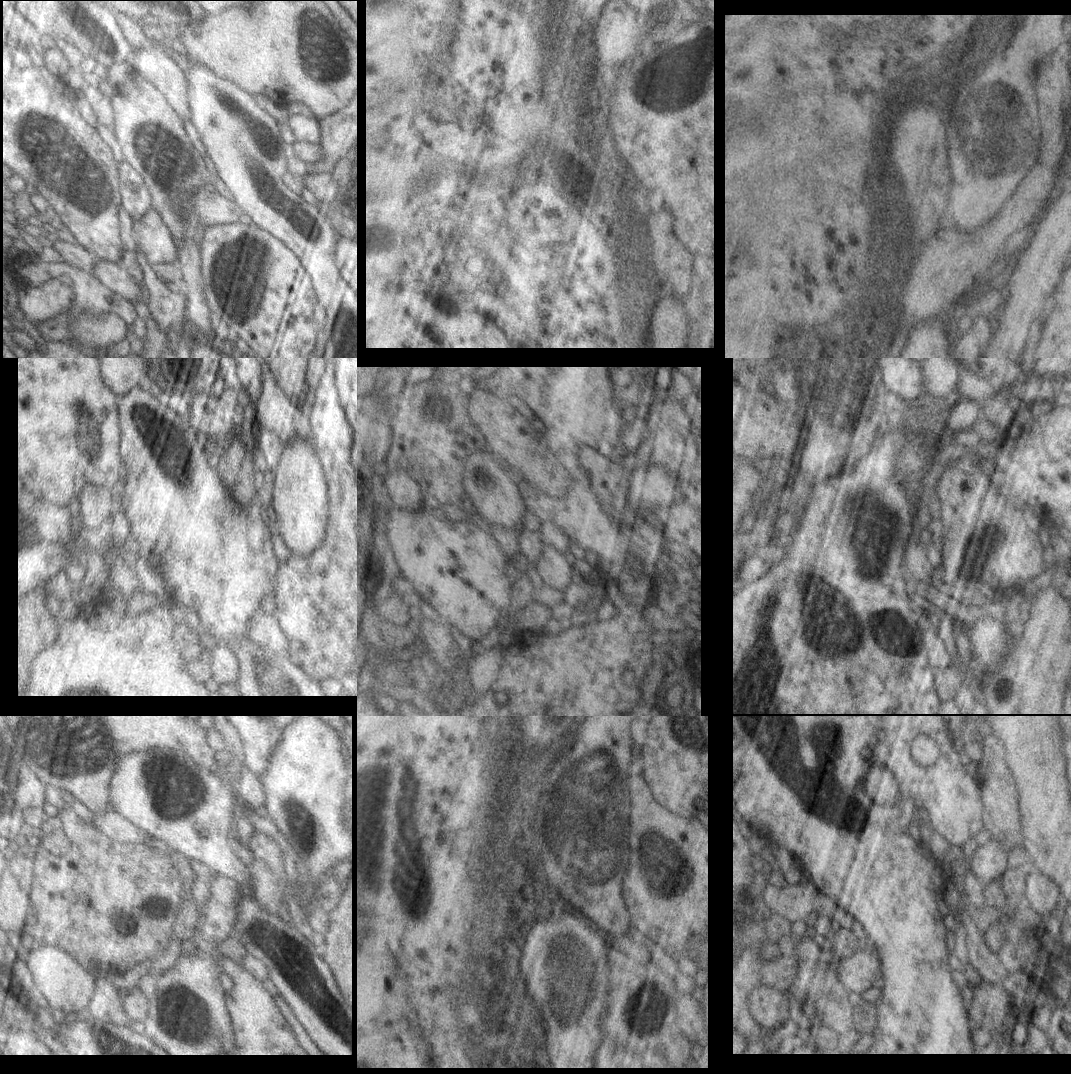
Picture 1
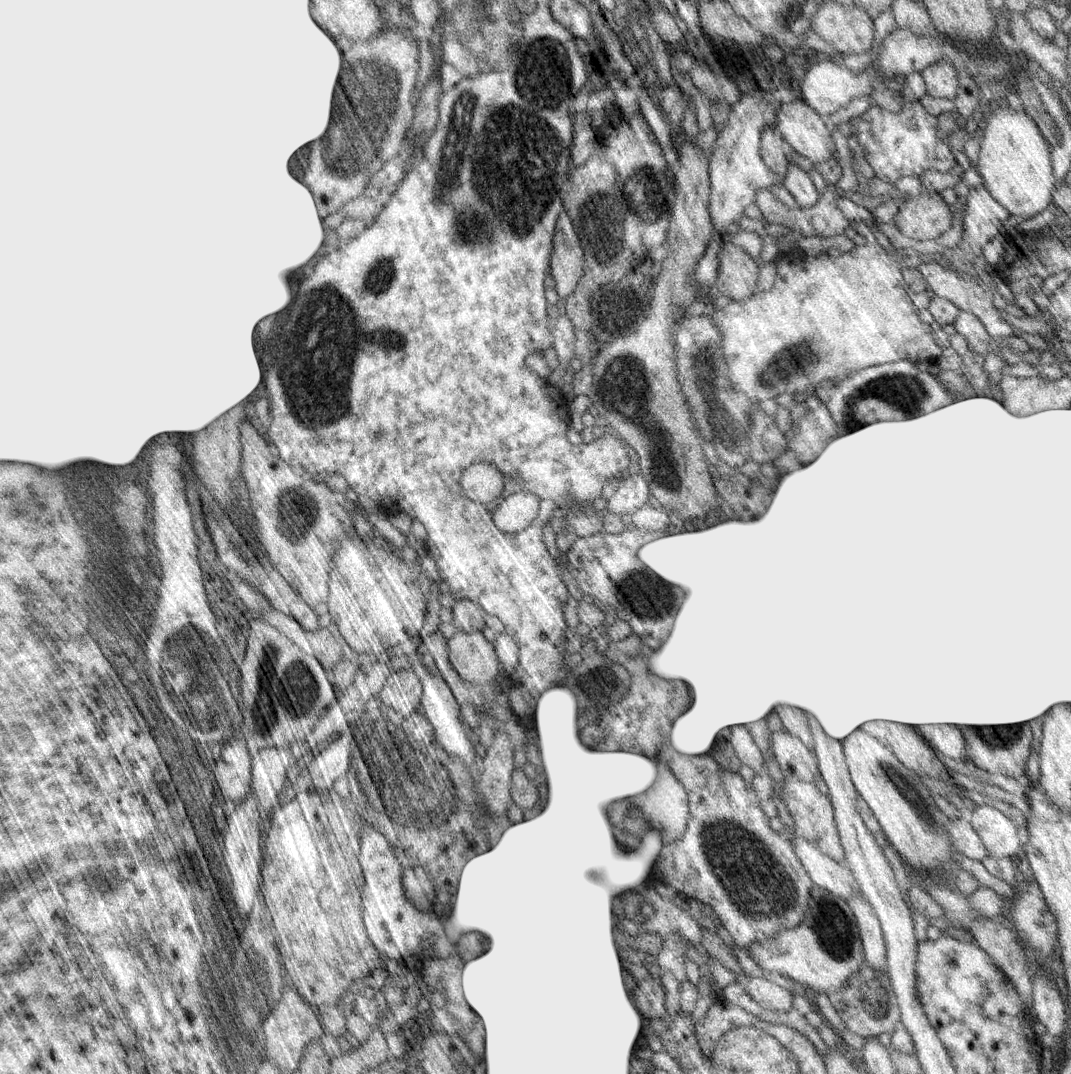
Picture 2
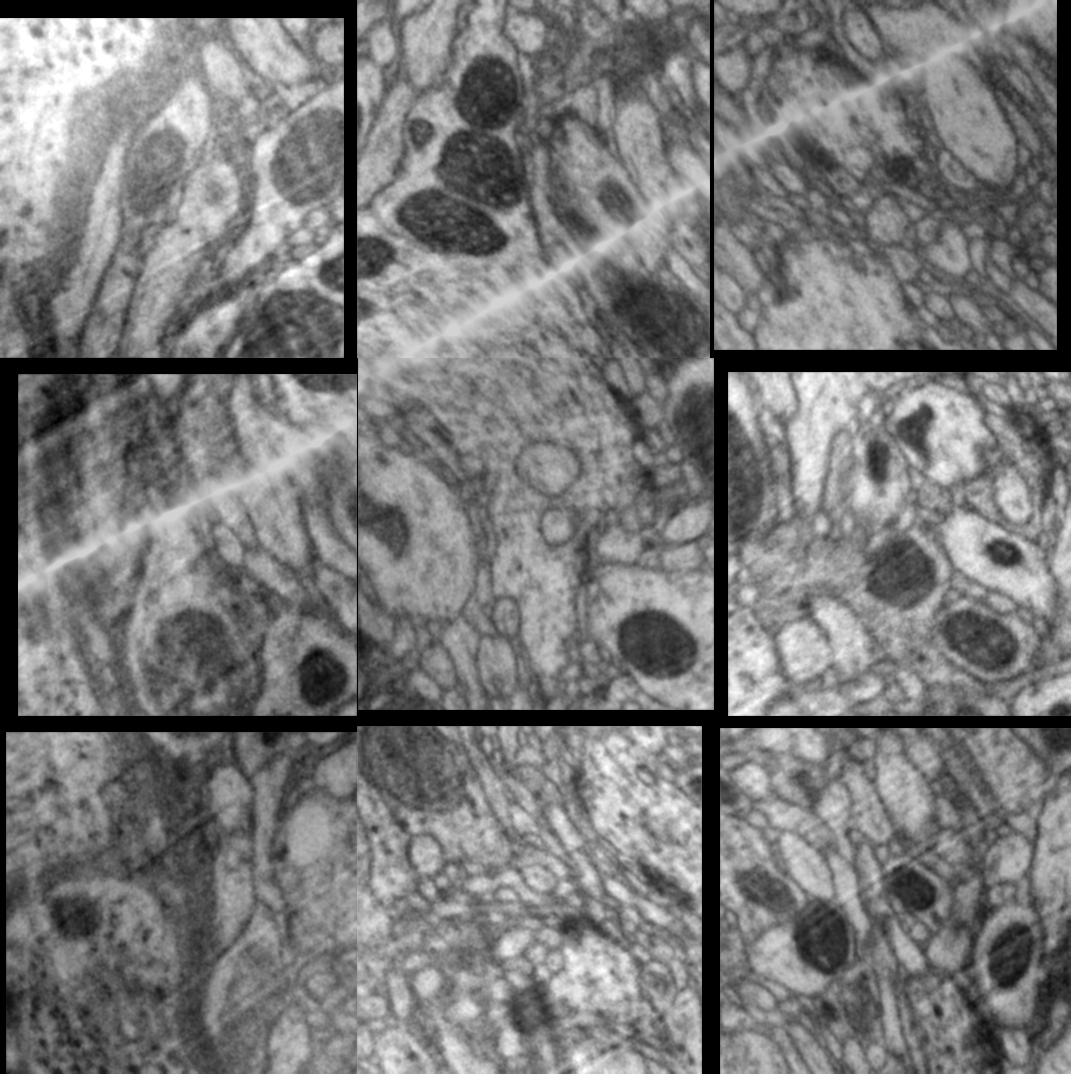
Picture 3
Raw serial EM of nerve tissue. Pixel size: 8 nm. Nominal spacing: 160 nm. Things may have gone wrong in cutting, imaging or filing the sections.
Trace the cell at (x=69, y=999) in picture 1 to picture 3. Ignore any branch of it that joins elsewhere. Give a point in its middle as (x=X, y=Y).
(x=802, y=642)

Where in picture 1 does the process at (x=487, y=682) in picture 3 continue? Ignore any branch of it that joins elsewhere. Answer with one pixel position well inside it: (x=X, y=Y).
(x=860, y=972)

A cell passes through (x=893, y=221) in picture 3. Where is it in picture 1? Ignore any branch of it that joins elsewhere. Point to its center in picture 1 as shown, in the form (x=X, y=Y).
(x=237, y=465)

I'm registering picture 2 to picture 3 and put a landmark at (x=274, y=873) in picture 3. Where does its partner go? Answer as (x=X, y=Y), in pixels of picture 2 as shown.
(x=269, y=878)

